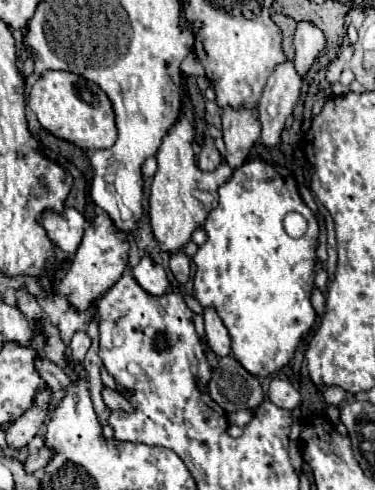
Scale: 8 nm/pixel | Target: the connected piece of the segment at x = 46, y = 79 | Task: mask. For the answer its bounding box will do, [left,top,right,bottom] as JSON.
[29,71,117,151]

